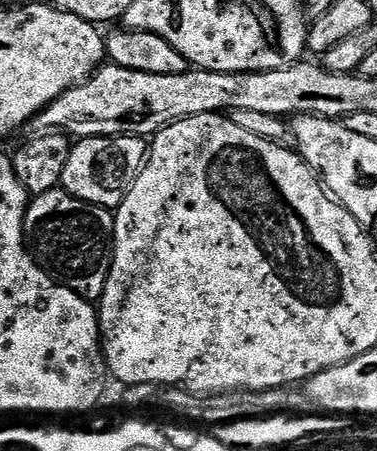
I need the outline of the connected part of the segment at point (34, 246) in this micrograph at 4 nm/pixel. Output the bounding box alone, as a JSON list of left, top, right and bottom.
[22,189,114,281]

